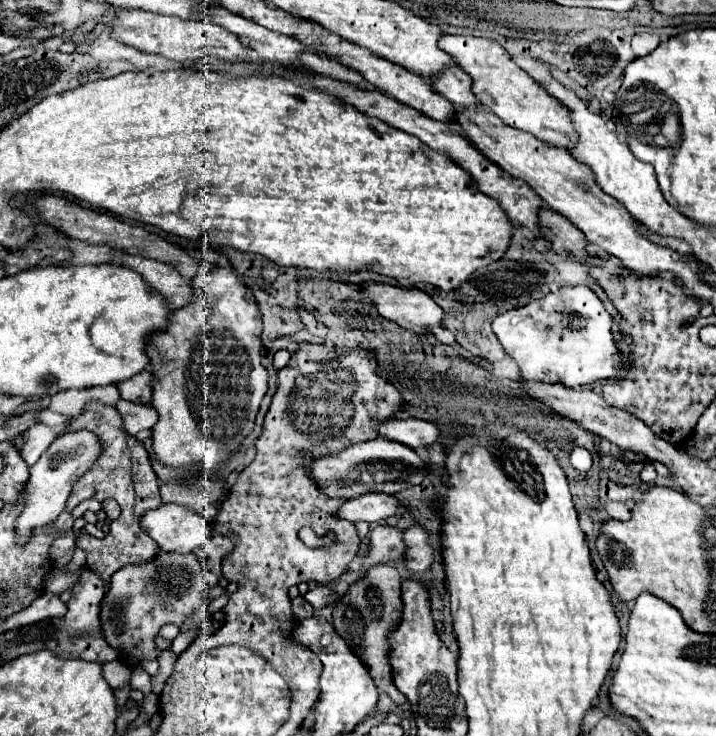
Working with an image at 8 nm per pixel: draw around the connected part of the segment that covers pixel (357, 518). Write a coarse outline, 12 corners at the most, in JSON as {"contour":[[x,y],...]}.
{"contour":[[364,494],[348,500],[340,518],[380,522],[398,514],[392,494]]}

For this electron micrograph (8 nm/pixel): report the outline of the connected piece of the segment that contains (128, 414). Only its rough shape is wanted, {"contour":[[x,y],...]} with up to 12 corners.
{"contour":[[118,400],[128,434],[154,428],[158,414],[152,406]]}

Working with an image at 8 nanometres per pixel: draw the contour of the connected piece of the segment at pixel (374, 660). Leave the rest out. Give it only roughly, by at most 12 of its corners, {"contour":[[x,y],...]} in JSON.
{"contour":[[370,568],[334,604],[334,628],[396,706],[388,634],[402,618],[400,574]]}

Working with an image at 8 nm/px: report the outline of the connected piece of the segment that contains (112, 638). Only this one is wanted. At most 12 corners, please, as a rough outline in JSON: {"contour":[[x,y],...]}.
{"contour":[[162,552],[112,574],[100,604],[126,666],[156,660],[158,630],[212,600],[196,554]]}

